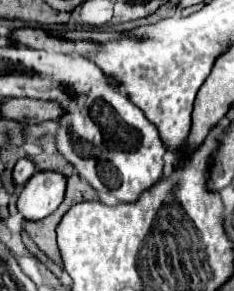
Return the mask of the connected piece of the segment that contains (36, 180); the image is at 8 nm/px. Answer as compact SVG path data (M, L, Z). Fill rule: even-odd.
M37 170L23 186L17 208L27 220L41 220L57 210L67 188L67 176L55 170Z

